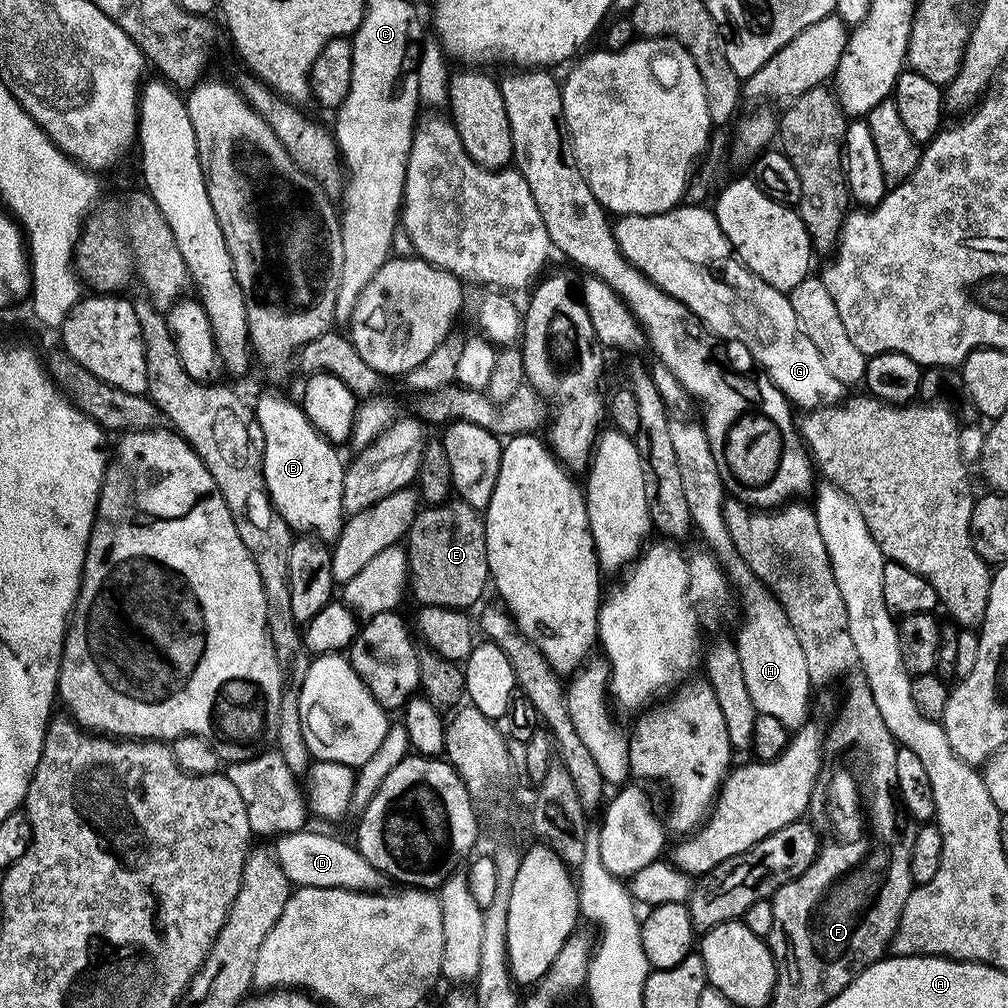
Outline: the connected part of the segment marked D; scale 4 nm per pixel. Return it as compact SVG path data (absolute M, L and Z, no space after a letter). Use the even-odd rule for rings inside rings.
M303 828L296 832L280 834L275 840L274 855L291 885L306 888L345 888L351 892L375 892L385 883L384 873L378 871L361 854L355 843L312 832Z

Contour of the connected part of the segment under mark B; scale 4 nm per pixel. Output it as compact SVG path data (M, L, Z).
M268 392L260 401L255 401L256 421L262 426L264 435L264 477L272 504L293 533L303 534L325 542L335 542L343 529L346 513L342 506L345 461L340 461L337 449L310 422L303 407L276 392Z

